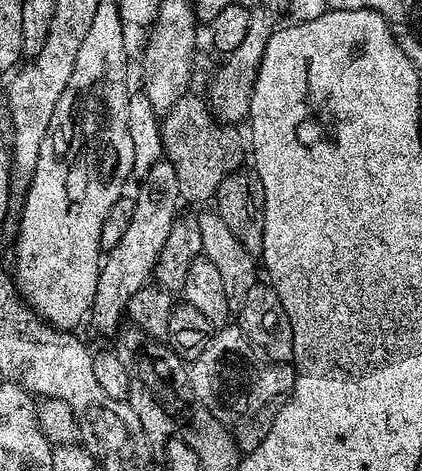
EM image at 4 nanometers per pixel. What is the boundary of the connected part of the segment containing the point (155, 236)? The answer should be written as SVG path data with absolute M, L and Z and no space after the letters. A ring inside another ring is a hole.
M161 158L150 166L140 181L141 189L135 192L133 217L127 222L127 230L123 230L123 238L104 257L101 273L97 279L97 289L91 309L93 328L103 335L112 337L122 327L123 317L132 296L146 287L152 277L153 268L157 265L159 250L163 250L163 242L167 242L167 234L171 234L174 216L178 215L179 197L175 170L169 161Z

